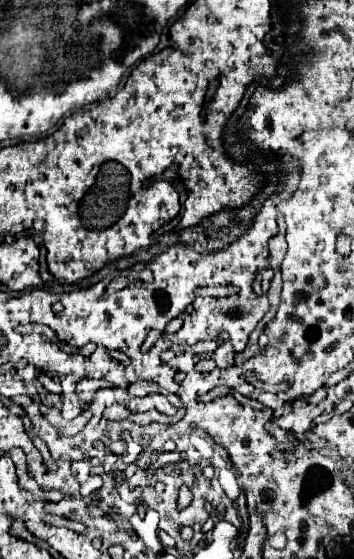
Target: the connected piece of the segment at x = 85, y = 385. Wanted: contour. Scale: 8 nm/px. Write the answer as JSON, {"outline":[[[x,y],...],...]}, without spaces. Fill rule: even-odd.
{"outline":[[[83,378],[76,384],[76,393],[83,402],[89,402],[92,401],[95,391],[110,386],[110,383],[105,379]]]}

